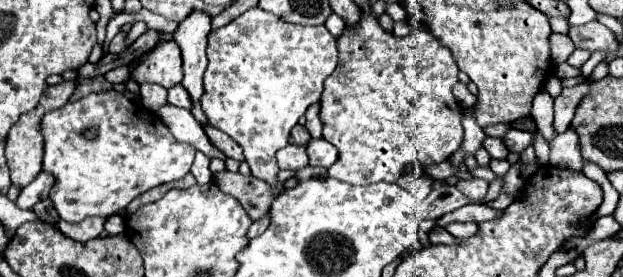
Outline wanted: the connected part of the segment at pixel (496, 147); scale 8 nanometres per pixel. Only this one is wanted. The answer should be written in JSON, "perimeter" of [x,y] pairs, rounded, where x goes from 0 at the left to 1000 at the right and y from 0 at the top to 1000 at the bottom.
{"perimeter":[[[780,495],[777,538],[787,552],[790,574],[812,574],[819,552],[815,531],[806,516],[806,502],[796,502],[796,495]]]}

